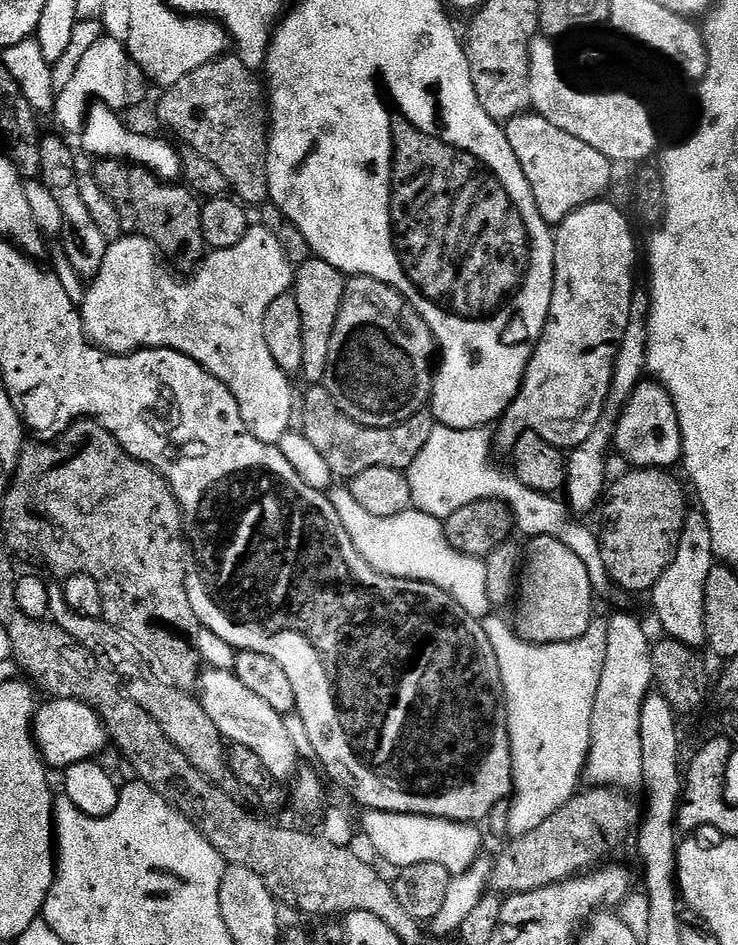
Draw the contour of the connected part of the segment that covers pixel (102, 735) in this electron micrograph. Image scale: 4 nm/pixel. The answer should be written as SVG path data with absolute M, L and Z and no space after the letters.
M48 698L39 705L33 721L33 735L40 750L40 759L49 769L65 770L76 763L91 761L109 747L110 741L104 723L94 709L82 702Z

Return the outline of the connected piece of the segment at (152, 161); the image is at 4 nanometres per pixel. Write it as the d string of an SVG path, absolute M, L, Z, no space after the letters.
M93 101L89 105L88 116L84 120L84 129L80 135L84 154L96 160L127 160L137 167L150 170L160 180L168 183L179 181L182 176L182 158L179 149L175 149L160 138L150 138L130 131L119 116L121 115L115 109L100 101Z

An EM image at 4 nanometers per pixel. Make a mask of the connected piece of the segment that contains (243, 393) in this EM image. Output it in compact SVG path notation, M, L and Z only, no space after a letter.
M252 226L238 246L209 251L191 273L192 280L175 280L164 269L163 263L165 261L158 255L158 249L144 236L125 234L111 241L102 270L87 285L84 303L79 305L80 317L84 320L84 335L96 347L113 356L126 356L142 348L169 348L186 354L214 378L221 380L230 394L234 394L238 410L250 434L254 434L258 442L279 445L282 434L293 427L292 384L288 381L291 380L289 373L280 369L266 347L262 322L266 318L266 310L270 310L270 302L289 295L293 287L294 266L286 258L286 250L282 250L278 238L274 238L270 230Z

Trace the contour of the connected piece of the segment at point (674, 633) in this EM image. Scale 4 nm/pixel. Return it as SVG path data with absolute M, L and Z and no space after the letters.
M689 511L688 519L680 535L680 544L676 548L676 556L670 562L666 574L658 578L652 587L650 599L660 624L664 627L665 637L682 642L687 648L700 650L706 644L706 622L704 621L704 595L706 594L706 578L710 578L710 570L714 563L712 555L712 539L703 511Z

